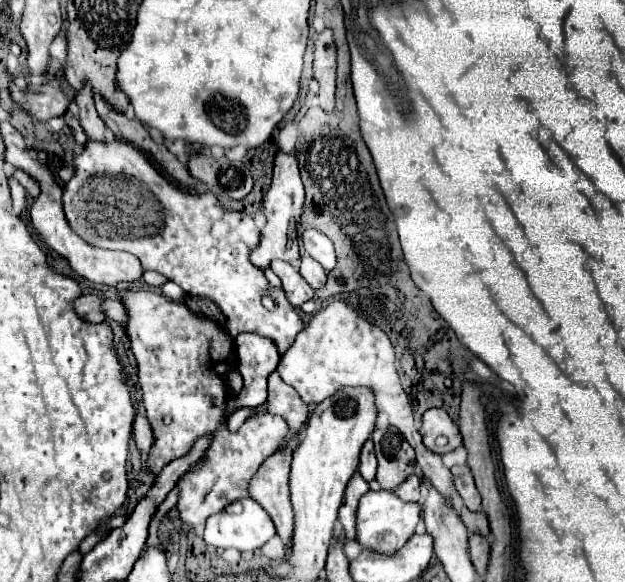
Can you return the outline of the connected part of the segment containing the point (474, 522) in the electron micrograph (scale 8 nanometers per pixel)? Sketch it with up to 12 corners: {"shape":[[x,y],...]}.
{"shape":[[461,509],[465,527],[479,535],[491,535],[489,519],[483,511]]}

